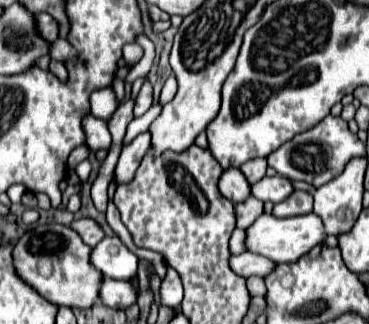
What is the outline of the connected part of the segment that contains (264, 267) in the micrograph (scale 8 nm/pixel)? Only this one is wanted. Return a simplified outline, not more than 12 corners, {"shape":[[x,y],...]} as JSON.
{"shape":[[250,252],[230,258],[230,268],[246,278],[266,278],[276,262]]}

